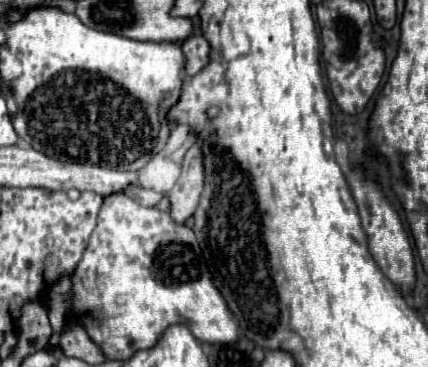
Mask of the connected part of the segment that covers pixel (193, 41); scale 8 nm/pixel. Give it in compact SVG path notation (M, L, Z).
M194 33L182 41L182 53L186 59L184 61L184 73L194 75L206 65L206 59L210 59L208 57L210 45L206 43L206 39L200 33Z

